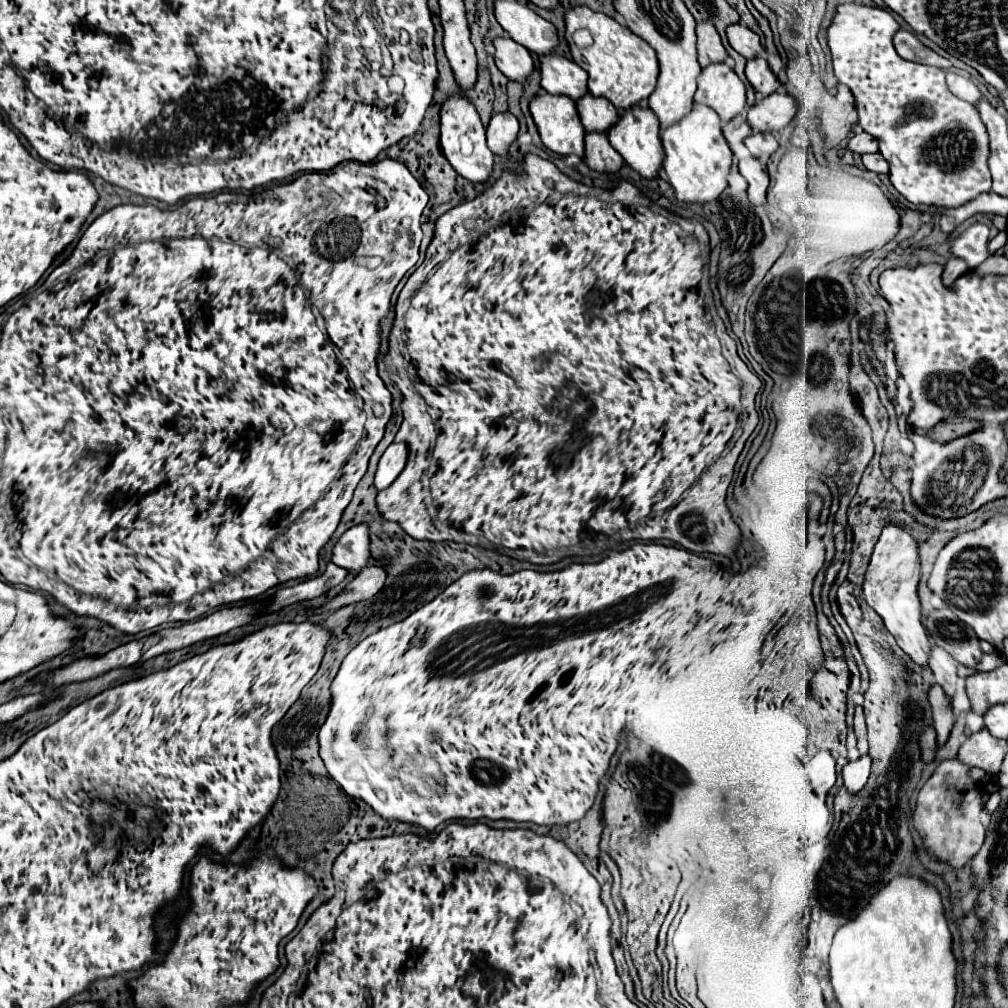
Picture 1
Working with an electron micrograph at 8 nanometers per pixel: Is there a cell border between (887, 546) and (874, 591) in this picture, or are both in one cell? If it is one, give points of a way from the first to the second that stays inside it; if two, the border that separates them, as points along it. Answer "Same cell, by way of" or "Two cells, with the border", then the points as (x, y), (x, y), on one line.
Same cell, by way of (885, 566)

